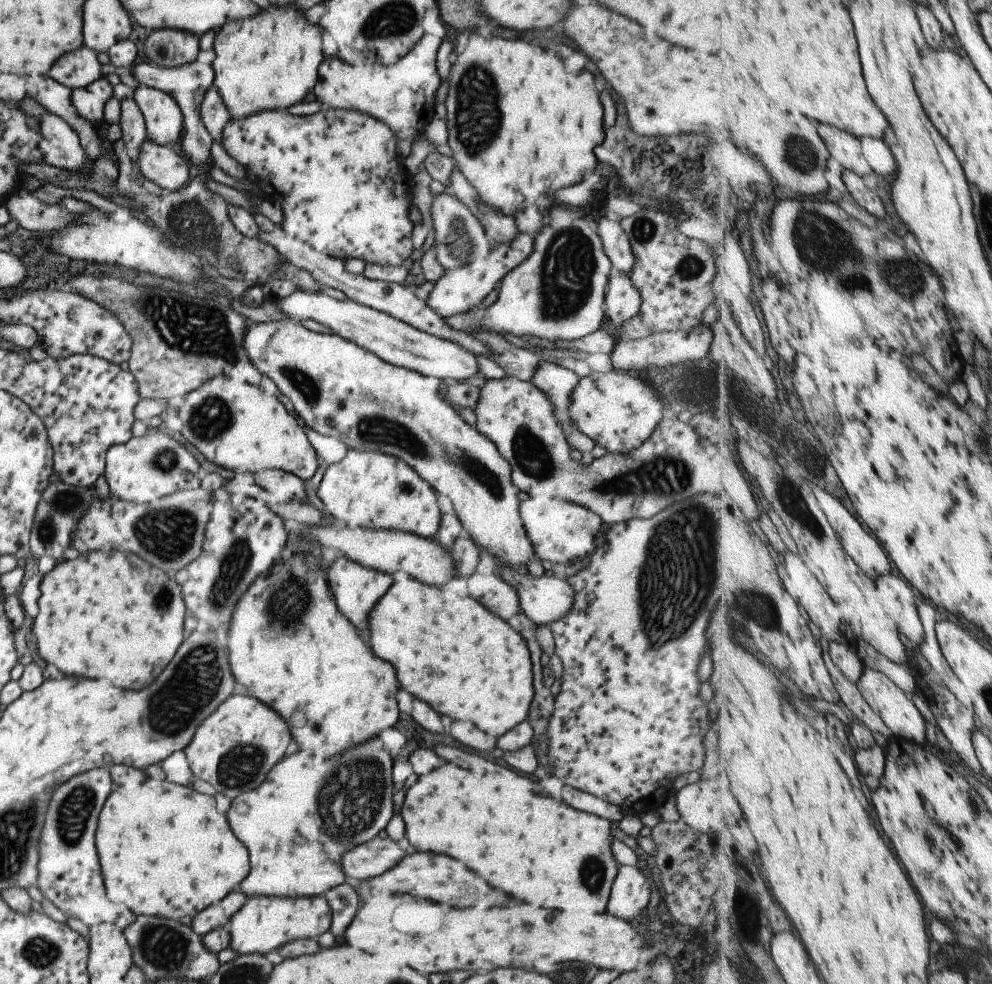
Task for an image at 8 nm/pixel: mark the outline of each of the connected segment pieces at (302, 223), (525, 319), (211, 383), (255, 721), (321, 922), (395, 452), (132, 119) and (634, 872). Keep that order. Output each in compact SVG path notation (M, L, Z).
M324 108L321 109L321 111L314 113L313 115L304 115L304 116L297 116L290 114L288 110L276 110L274 111L262 111L256 114L250 114L250 116L246 116L246 118L238 118L238 120L228 120L226 123L226 126L224 126L224 130L222 130L222 146L224 147L224 150L226 150L226 153L230 158L234 158L238 164L242 164L242 166L246 166L247 168L247 177L251 181L255 181L255 183L258 185L258 188L261 190L262 194L264 195L265 200L270 200L272 203L276 202L279 203L280 206L282 206L282 210L284 212L284 222L282 222L283 230L285 232L288 232L289 235L292 236L294 241L296 240L296 249L294 250L298 254L298 250L304 250L304 246L308 246L308 248L314 248L316 252L322 252L322 254L326 254L326 256L332 256L332 258L340 259L341 261L345 262L348 259L352 258L358 258L360 260L363 260L365 263L368 262L368 264L378 264L380 266L398 266L402 265L402 262L406 260L411 254L414 248L412 247L411 242L411 233L413 229L413 225L410 223L410 216L409 211L413 205L412 203L412 179L413 176L410 176L404 168L402 168L402 158L397 154L396 152L396 136L394 136L394 132L382 122L382 120L376 120L374 116L366 116L366 114L360 114L360 112L354 112L354 110L338 110L335 108Z
M554 208L552 222L533 240L530 256L501 280L491 299L459 315L443 318L453 330L494 332L498 336L540 338L550 342L578 340L596 332L605 318L605 294L613 270L593 217Z
M216 376L216 378L212 378L212 380L208 380L208 382L204 382L202 384L202 388L196 388L194 392L188 392L185 396L185 402L183 406L178 407L176 410L175 416L182 421L182 429L180 433L187 442L193 444L198 448L198 451L210 462L214 462L214 464L222 466L222 468L228 468L228 470L233 470L235 473L239 472L258 472L260 468L280 468L280 470L284 470L284 472L292 472L301 478L302 480L311 479L312 476L316 473L316 469L319 466L317 460L317 454L314 450L312 444L310 444L306 434L304 433L303 424L298 422L298 418L288 413L284 405L275 397L267 396L264 390L260 386L252 386L252 384L248 384L244 381L238 381L232 378L228 378L228 376Z
M232 695L227 698L206 720L198 726L190 744L183 750L192 774L198 779L212 784L214 790L224 796L234 798L244 792L258 788L264 778L285 756L290 744L290 726L280 718L270 706L248 695Z
M325 895L294 896L294 898L256 896L250 898L230 918L229 947L240 956L248 956L248 954L264 956L298 938L317 939L320 934L329 930L331 918L330 904Z
M293 320L266 324L248 321L242 340L250 362L289 398L304 425L310 426L318 434L340 438L349 449L376 450L404 460L434 488L439 499L454 510L465 534L484 548L488 555L500 558L502 564L518 569L521 565L527 567L530 560L537 559L518 511L518 488L512 484L510 464L502 458L490 438L466 424L454 410L442 404L438 392L439 378L390 364L335 333L309 331Z
M123 98L120 100L120 122L122 130L122 140L131 152L133 161L137 159L138 152L148 139L148 132L145 127L142 113L132 98Z
M639 864L619 865L610 896L606 902L608 914L630 922L640 914L652 896L652 888Z

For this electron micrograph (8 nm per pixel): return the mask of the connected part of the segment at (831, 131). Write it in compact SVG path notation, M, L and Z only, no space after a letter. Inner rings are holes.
M820 124L820 132L829 145L832 157L842 162L846 169L853 170L860 176L874 172L870 160L864 154L861 138L830 124Z

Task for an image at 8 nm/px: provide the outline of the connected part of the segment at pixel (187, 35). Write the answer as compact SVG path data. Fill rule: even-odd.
M160 28L152 30L144 41L144 52L149 62L161 67L179 67L196 61L199 37L186 30Z

